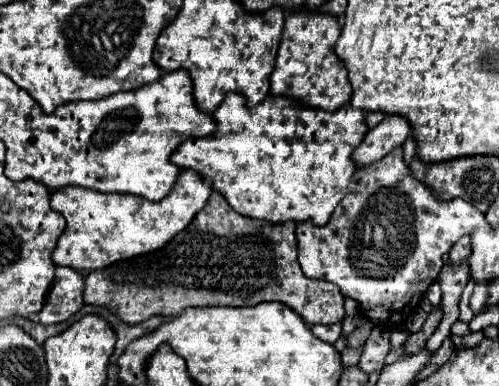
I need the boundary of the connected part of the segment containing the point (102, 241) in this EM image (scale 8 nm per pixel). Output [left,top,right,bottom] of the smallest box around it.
[51,170,211,272]

